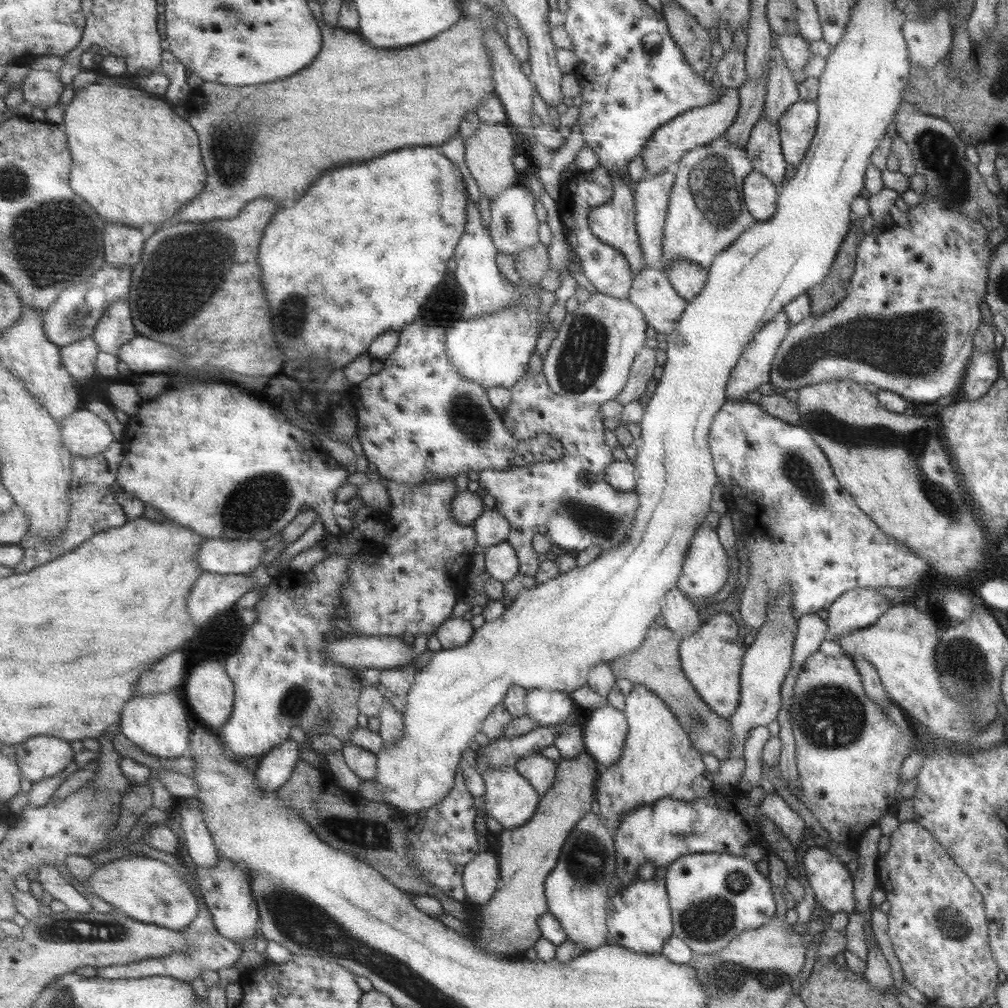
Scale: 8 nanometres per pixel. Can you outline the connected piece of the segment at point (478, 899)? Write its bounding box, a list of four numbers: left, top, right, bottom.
[463,851,501,906]

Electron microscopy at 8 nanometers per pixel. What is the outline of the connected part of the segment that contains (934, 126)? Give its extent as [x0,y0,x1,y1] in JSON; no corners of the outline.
[895,102,1006,232]

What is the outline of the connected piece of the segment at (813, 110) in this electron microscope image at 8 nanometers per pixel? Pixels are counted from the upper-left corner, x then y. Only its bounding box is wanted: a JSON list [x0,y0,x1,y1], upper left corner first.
[778,101,819,168]

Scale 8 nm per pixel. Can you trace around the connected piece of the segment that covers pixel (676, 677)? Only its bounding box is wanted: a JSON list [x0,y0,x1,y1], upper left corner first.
[609,626,735,760]

